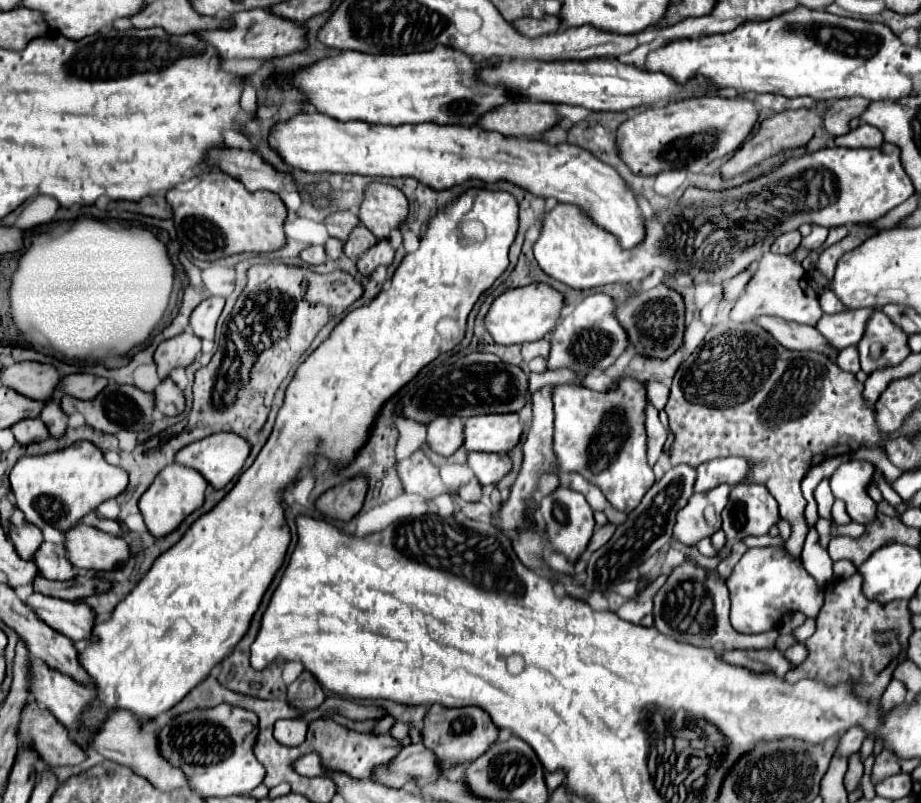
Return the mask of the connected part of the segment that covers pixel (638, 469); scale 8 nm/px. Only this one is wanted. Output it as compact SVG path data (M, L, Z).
M621 376L615 388L607 392L573 390L581 390L581 386L563 384L553 394L555 470L581 474L603 490L613 508L629 514L655 482L653 468L647 462L645 384L631 376Z

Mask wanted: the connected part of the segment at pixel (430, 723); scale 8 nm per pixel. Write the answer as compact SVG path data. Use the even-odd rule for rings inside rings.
M433 704L431 710L425 716L423 722L423 744L427 750L431 750L437 758L439 776L445 776L449 770L455 770L459 766L467 766L479 754L483 754L495 740L497 740L497 726L491 722L489 714L481 708L443 708L439 704Z

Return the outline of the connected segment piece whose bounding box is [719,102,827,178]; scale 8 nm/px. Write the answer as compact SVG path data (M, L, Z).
M819 102L819 110L789 110L789 112L779 112L767 120L763 120L759 124L759 130L753 138L749 138L721 168L719 174L721 178L735 178L747 170L751 170L753 166L757 166L761 160L771 158L783 150L793 150L799 146L805 146L813 134L819 130L819 114L823 114L823 110L827 108L827 102Z

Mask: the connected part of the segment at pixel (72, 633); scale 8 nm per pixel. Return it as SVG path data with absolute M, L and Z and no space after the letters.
M33 592L27 596L25 604L53 630L65 634L71 640L87 642L91 638L93 630L93 610L83 602L67 602L51 596L43 596L39 592Z

